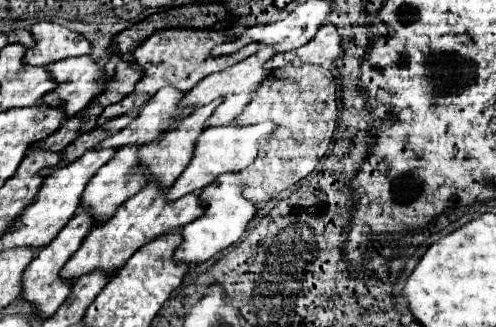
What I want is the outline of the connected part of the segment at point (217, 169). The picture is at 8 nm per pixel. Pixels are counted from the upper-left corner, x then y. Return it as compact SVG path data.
M266 121L266 123L258 123L258 125L250 125L250 127L236 127L236 125L224 125L224 127L210 127L206 131L202 131L202 135L198 137L198 143L194 147L194 159L192 163L186 167L186 171L176 179L176 183L168 189L166 193L166 201L176 201L180 197L184 197L186 193L194 193L204 189L206 185L210 185L218 175L228 173L228 171L242 171L246 169L258 153L258 143L260 137L270 135L274 129L274 123Z

